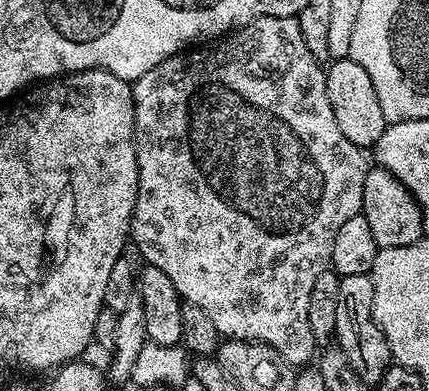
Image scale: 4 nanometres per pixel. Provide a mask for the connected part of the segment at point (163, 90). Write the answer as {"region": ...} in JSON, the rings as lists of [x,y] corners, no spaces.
{"region":[[[299,16],[295,17],[259,17],[250,23],[246,23],[241,29],[233,29],[231,33],[221,39],[213,40],[211,43],[201,44],[199,47],[189,48],[187,51],[175,53],[168,57],[158,67],[146,71],[138,80],[131,82],[132,102],[134,103],[134,123],[136,124],[136,162],[138,163],[138,191],[136,192],[136,206],[132,212],[132,231],[130,234],[131,244],[136,244],[136,249],[145,258],[147,264],[158,267],[158,271],[164,272],[170,278],[170,283],[176,285],[176,290],[180,292],[184,301],[197,304],[210,315],[214,327],[218,327],[221,338],[233,341],[246,341],[258,345],[269,345],[279,351],[289,363],[294,367],[304,367],[308,361],[317,356],[318,346],[314,335],[310,331],[310,291],[314,291],[314,282],[318,275],[322,275],[332,264],[332,252],[334,251],[334,238],[338,236],[338,230],[344,226],[346,219],[354,219],[354,215],[362,212],[362,187],[366,183],[366,175],[370,168],[370,161],[366,158],[365,150],[360,149],[346,135],[342,135],[342,130],[338,128],[338,119],[334,119],[334,111],[330,111],[330,101],[326,95],[325,70],[321,62],[310,55],[310,49],[306,47],[306,39],[302,39],[302,27],[300,26]]]}

